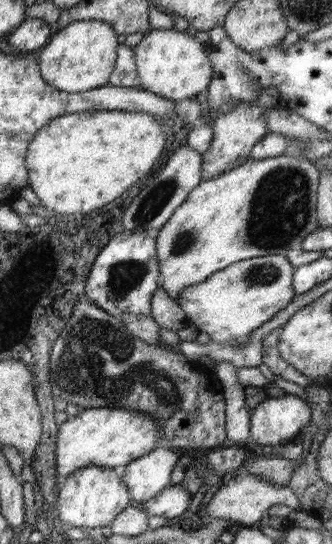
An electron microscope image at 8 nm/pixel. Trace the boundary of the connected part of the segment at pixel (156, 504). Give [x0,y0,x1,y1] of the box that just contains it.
[138,483,192,520]

